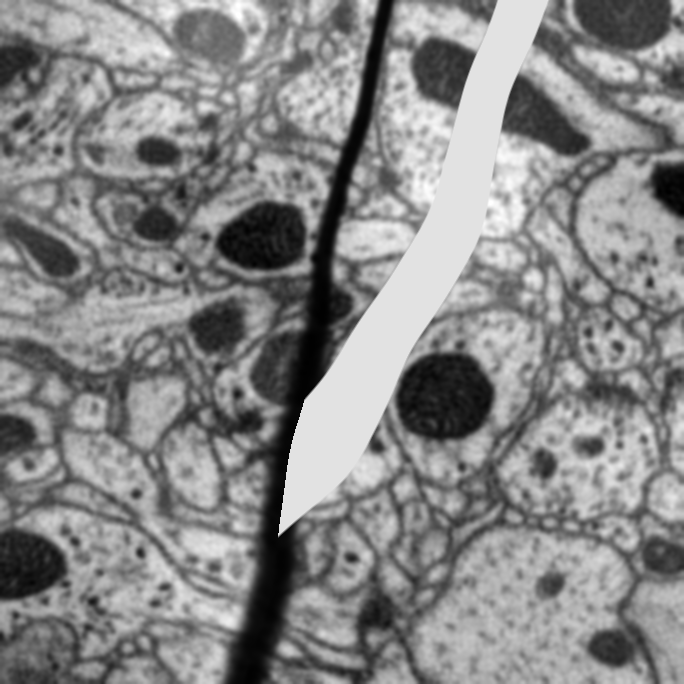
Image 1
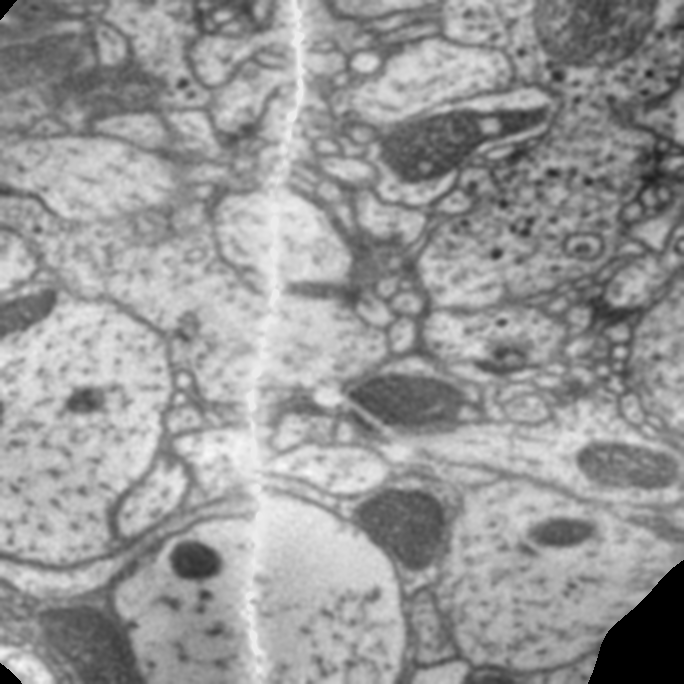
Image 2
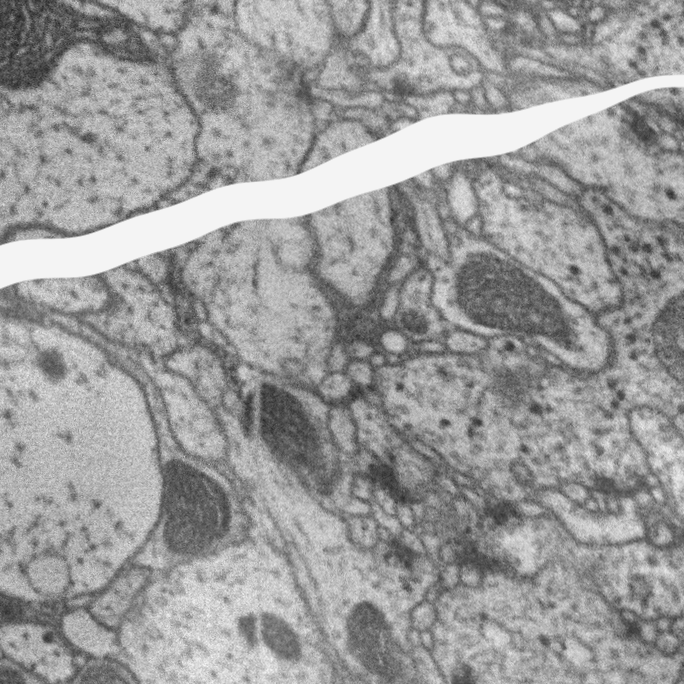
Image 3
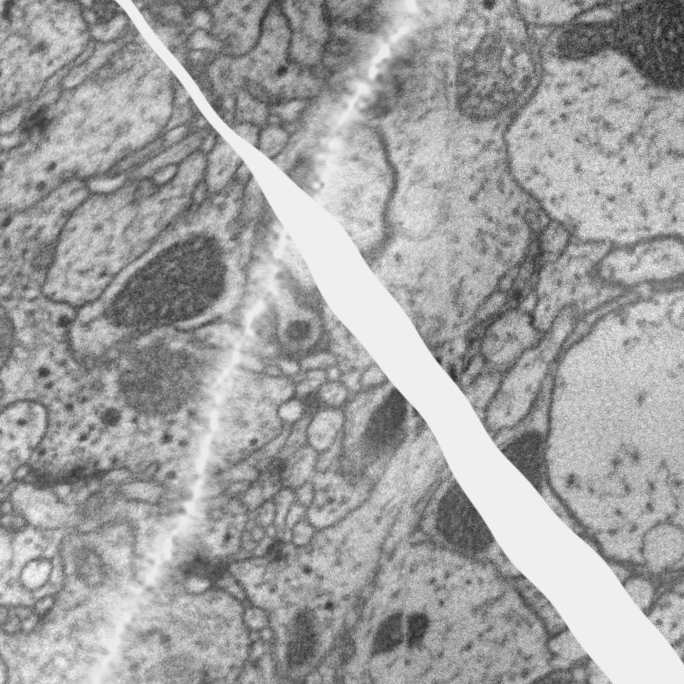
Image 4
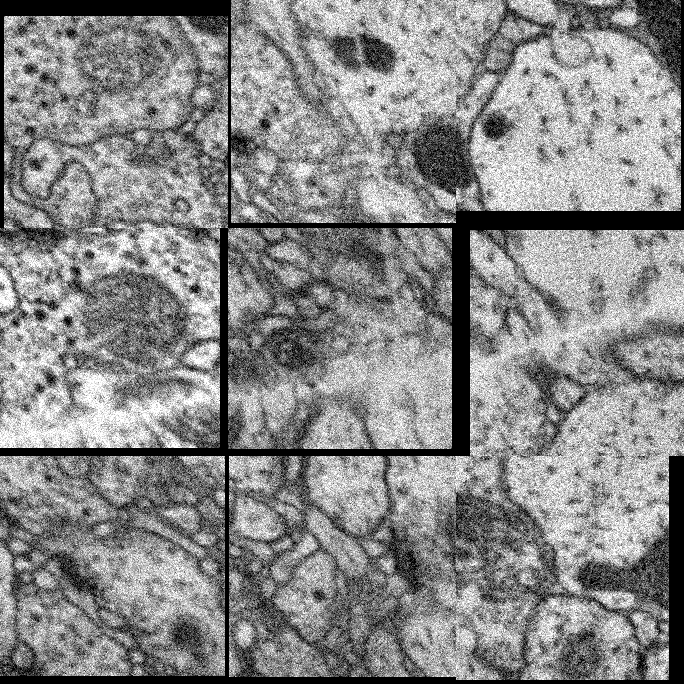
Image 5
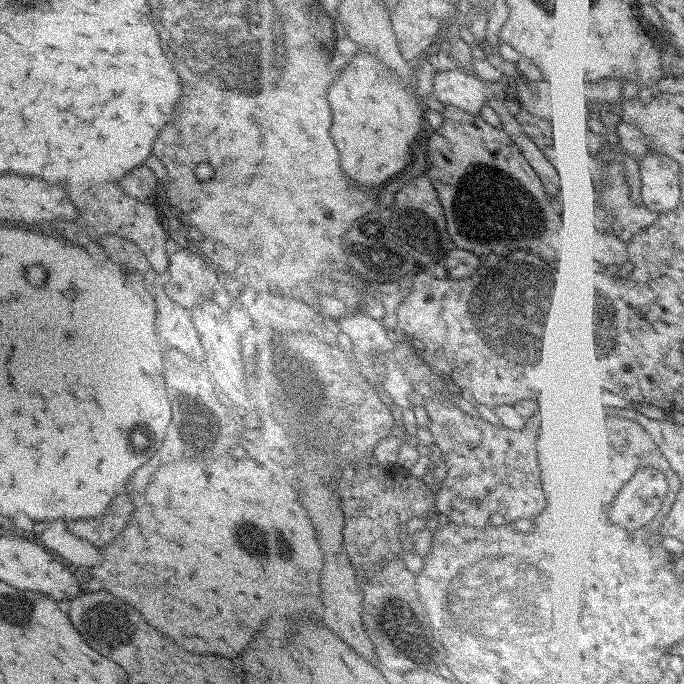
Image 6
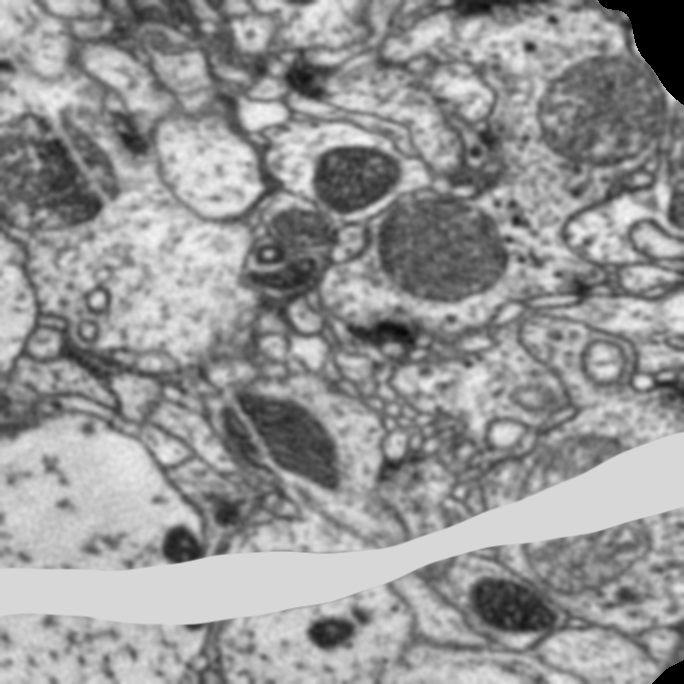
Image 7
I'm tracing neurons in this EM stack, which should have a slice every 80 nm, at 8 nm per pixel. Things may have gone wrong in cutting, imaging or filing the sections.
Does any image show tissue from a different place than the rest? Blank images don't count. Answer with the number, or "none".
1

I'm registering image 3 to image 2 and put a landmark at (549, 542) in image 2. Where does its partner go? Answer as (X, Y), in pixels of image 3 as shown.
(272, 644)

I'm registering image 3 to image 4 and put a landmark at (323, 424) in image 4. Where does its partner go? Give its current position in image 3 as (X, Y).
(342, 412)

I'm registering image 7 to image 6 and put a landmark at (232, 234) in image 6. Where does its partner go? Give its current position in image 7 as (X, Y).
(155, 336)

